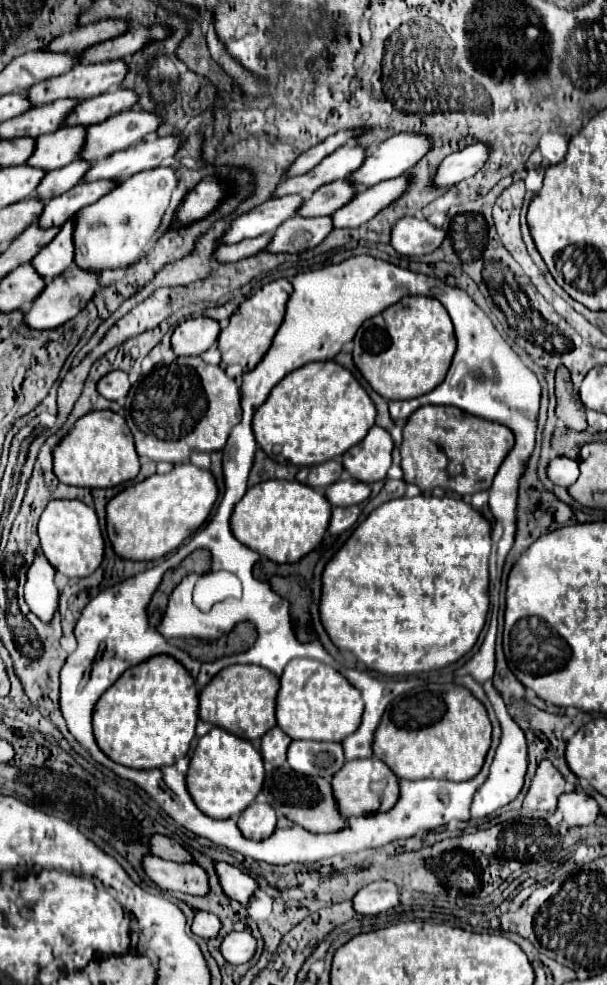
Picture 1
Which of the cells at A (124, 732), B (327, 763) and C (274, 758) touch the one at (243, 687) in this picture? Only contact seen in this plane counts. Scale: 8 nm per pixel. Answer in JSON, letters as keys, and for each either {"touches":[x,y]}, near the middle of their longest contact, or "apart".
{"A":{"touches":[198,706]},"B":"apart","C":{"touches":[265,733]}}

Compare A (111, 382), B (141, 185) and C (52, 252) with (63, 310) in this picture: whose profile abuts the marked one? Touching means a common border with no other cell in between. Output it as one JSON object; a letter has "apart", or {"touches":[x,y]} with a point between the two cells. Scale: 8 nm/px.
{"A":"apart","B":{"touches":[86,268]},"C":{"touches":[62,272]}}

